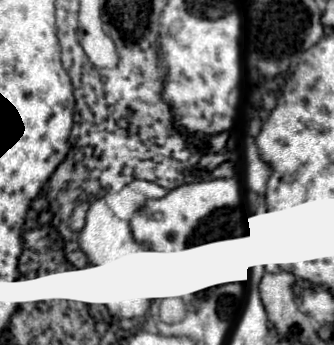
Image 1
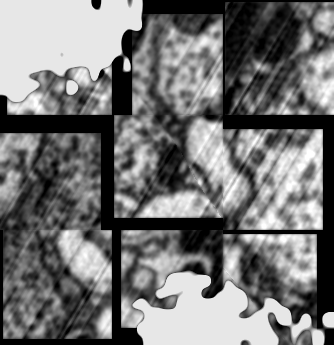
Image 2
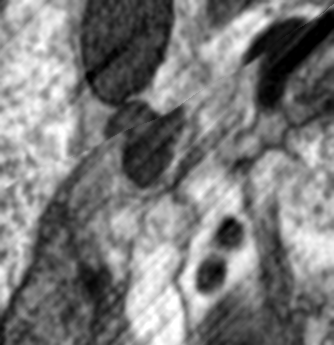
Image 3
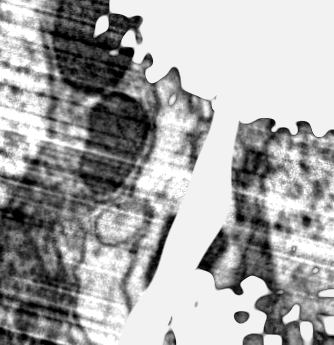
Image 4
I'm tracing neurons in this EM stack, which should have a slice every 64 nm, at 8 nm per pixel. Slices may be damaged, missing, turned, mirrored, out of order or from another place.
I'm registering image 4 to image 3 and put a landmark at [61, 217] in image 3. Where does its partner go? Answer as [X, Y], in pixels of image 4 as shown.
[15, 222]

